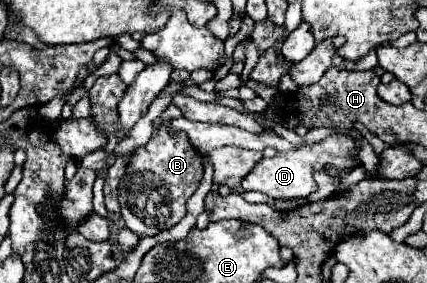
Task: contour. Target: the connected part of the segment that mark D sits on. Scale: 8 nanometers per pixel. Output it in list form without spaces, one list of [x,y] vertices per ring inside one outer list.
[[[334,134],[334,136],[328,136],[328,138],[314,142],[314,144],[302,144],[302,146],[296,146],[294,150],[278,152],[272,158],[264,156],[250,170],[250,174],[240,182],[240,186],[242,186],[242,190],[258,190],[258,192],[264,192],[266,196],[278,198],[278,200],[282,200],[282,198],[306,198],[316,190],[316,182],[312,180],[314,170],[324,170],[326,164],[336,166],[338,170],[356,166],[356,162],[348,158],[348,154],[354,150],[354,146],[356,144],[350,136]]]

